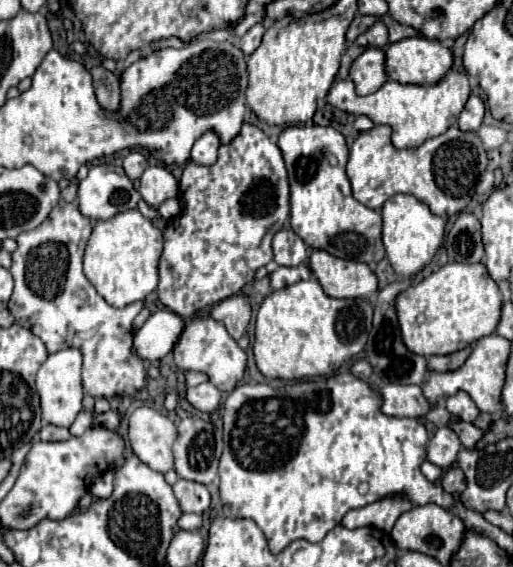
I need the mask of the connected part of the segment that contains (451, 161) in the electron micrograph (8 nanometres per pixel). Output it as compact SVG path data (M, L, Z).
M376 125L370 131L360 131L354 139L346 175L354 199L374 211L380 211L392 195L408 193L424 201L434 215L454 215L468 205L472 189L484 169L486 151L476 133L462 133L458 127L450 127L446 133L428 139L422 147L396 149L390 143L390 127Z

